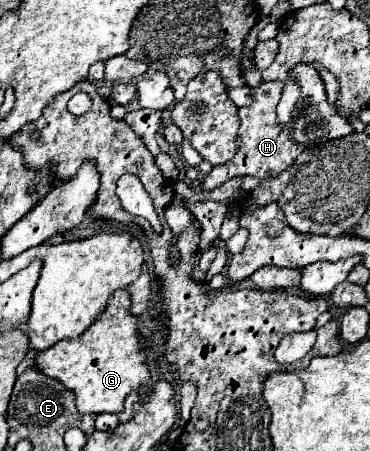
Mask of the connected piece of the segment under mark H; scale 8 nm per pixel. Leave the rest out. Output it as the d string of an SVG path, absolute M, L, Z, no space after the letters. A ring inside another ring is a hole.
M308 64L296 66L294 78L298 78L298 84L302 88L302 96L298 100L298 106L294 108L294 132L288 132L290 128L278 128L276 124L276 104L282 92L282 82L262 82L258 88L254 88L254 106L238 110L240 148L236 156L218 168L216 166L212 168L212 172L202 180L204 190L214 190L216 186L234 176L256 176L260 180L274 178L282 170L286 170L300 152L324 144L326 140L336 140L354 132L350 122L338 116L334 108L328 104L324 82L312 66Z

